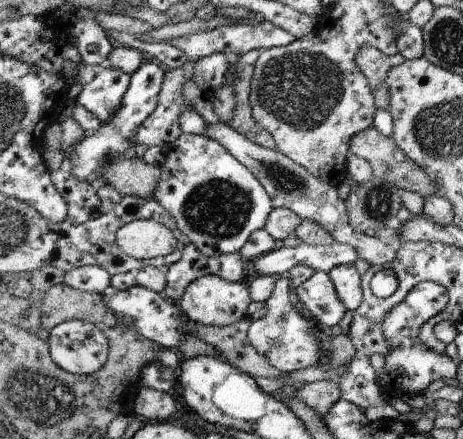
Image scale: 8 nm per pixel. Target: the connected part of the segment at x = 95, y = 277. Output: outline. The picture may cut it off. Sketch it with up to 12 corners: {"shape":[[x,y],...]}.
{"shape":[[101,266],[68,271],[65,283],[82,292],[102,295],[111,284]]}

